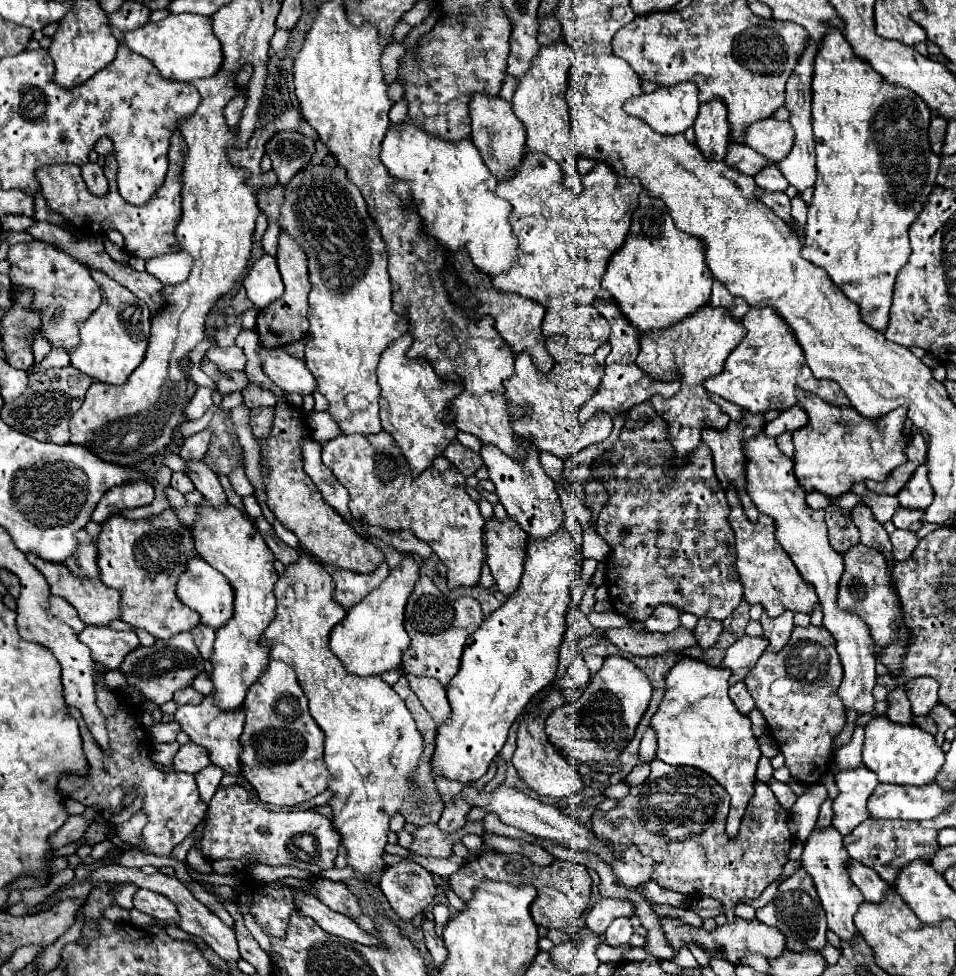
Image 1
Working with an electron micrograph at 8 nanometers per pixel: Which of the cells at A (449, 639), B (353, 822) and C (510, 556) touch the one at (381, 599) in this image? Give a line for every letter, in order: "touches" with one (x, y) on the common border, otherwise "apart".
A: touches (403, 620)
B: touches (338, 657)
C: apart

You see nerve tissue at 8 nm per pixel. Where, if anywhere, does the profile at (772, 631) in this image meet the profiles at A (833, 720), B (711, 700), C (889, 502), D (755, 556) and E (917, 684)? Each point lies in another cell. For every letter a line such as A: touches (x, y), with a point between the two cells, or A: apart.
A: touches (784, 646)
B: apart
C: apart
D: touches (778, 615)
E: apart

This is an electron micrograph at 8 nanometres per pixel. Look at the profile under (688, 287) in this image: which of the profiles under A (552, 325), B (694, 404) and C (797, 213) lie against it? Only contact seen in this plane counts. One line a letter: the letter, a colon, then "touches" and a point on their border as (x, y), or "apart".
A: touches (624, 239)
B: touches (675, 323)
C: apart

